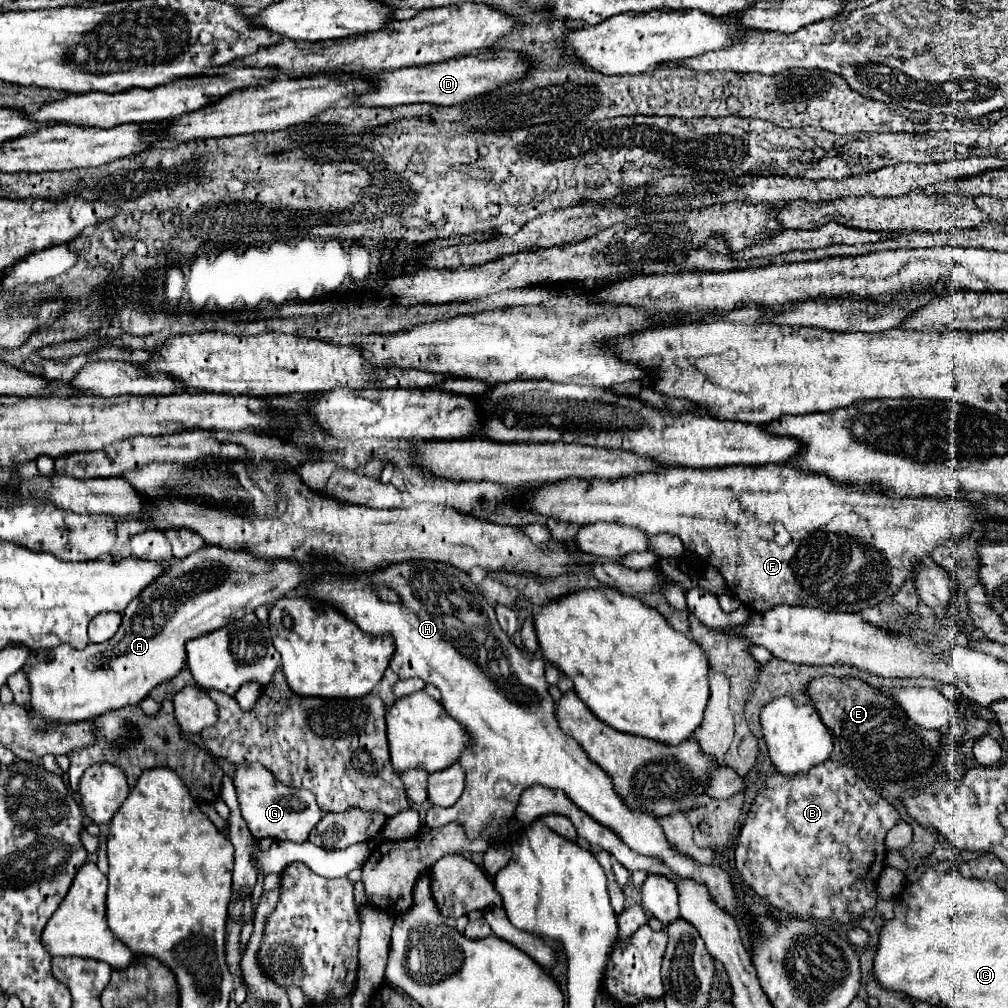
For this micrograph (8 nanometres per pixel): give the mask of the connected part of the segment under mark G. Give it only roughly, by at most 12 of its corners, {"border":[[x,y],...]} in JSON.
{"border":[[238,765],[234,787],[256,839],[304,843],[322,819],[308,789],[264,765]]}

